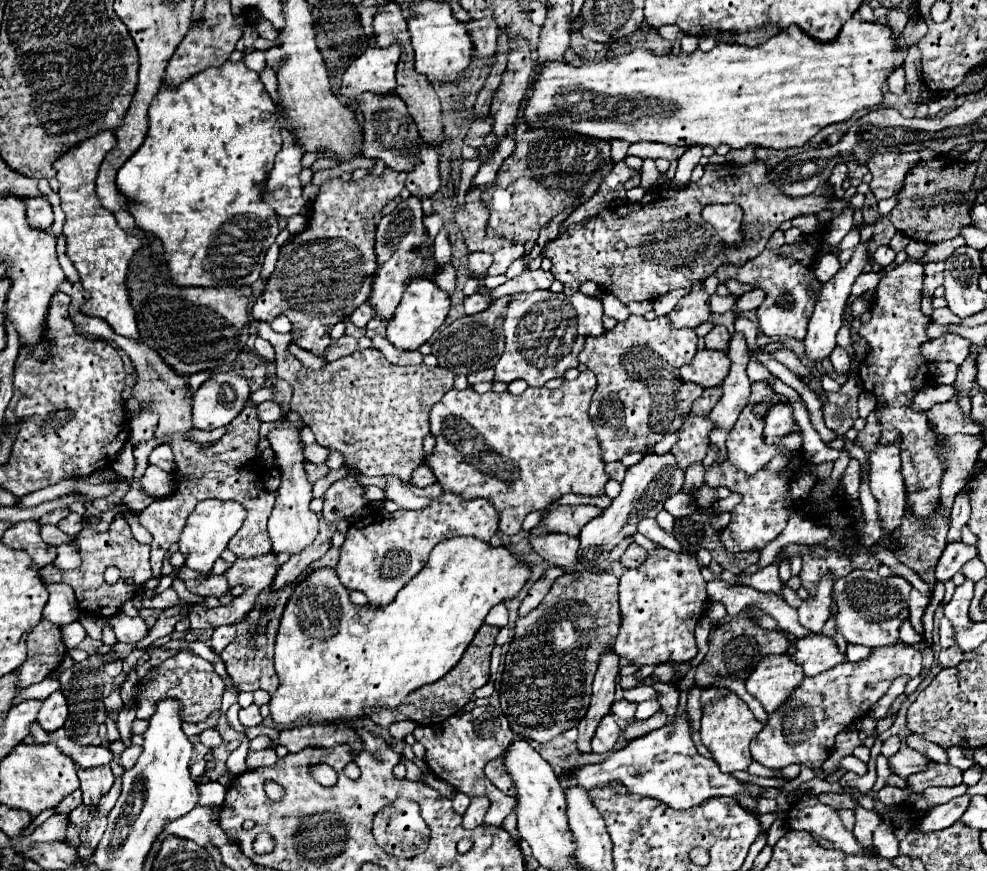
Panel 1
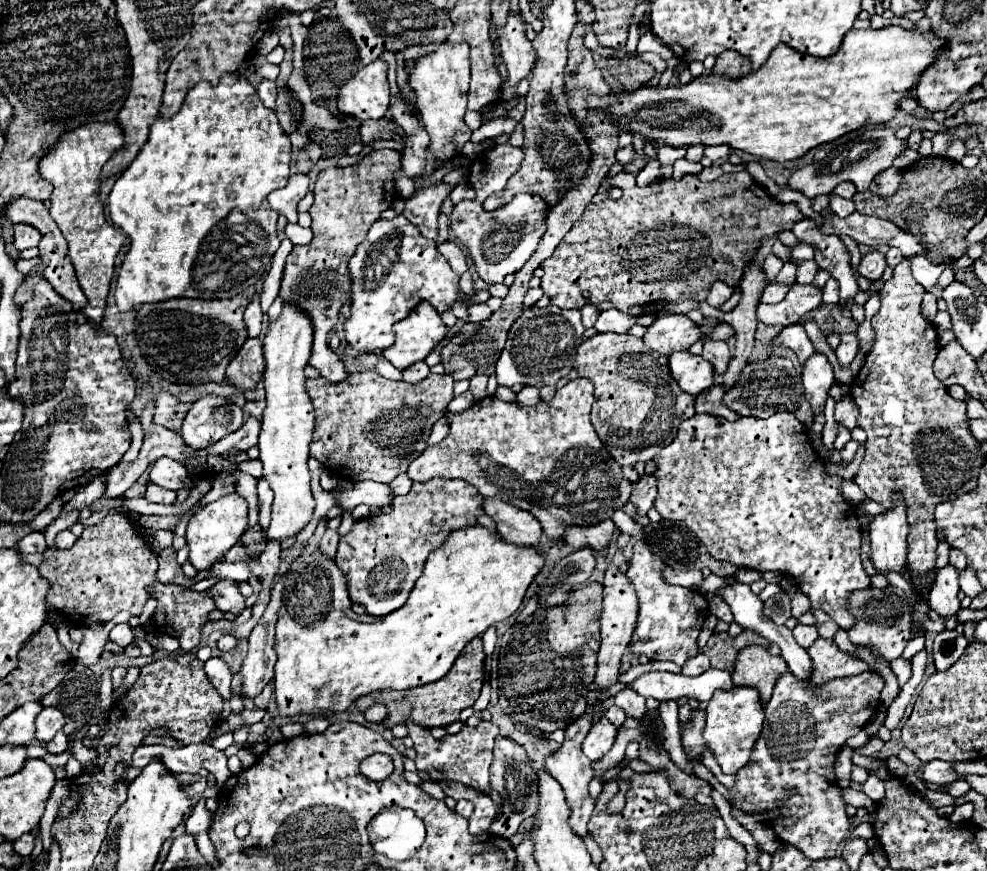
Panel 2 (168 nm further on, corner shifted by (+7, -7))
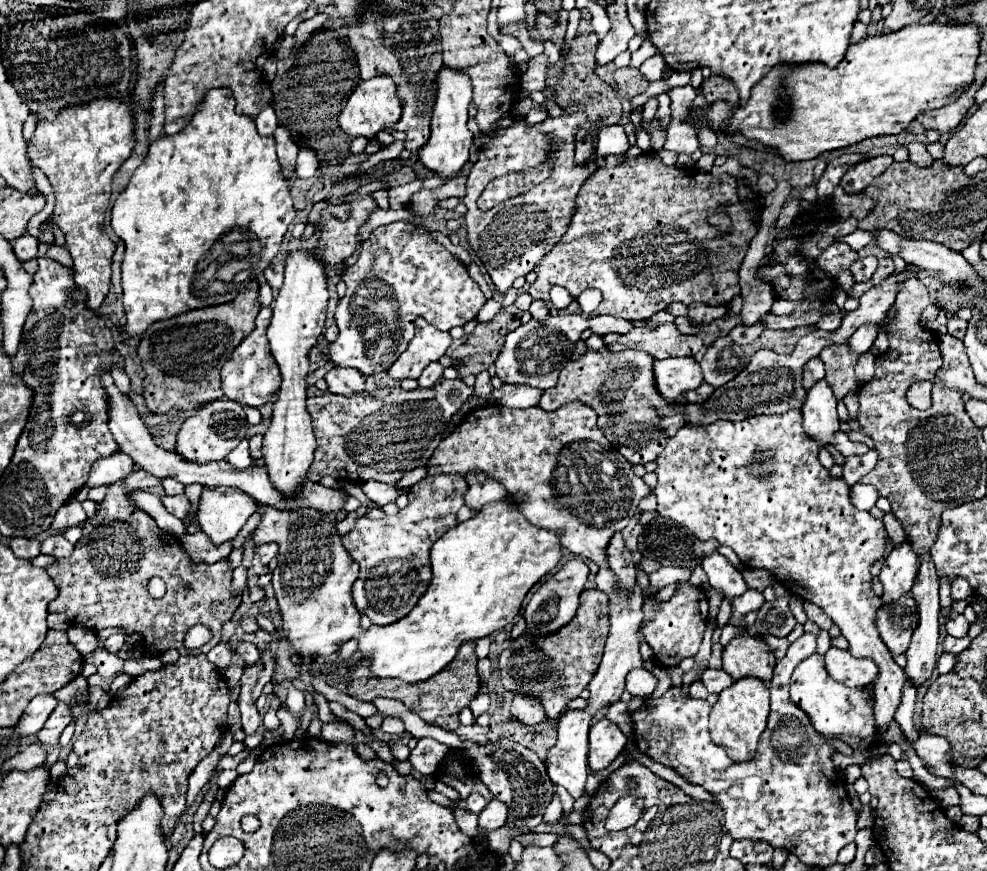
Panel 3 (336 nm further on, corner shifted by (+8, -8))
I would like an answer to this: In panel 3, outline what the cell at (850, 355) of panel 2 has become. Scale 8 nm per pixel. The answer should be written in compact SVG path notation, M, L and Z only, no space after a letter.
M864 324L860 326L850 338L848 338L848 348L850 352L856 352L856 354L864 354L872 348L874 340L876 340L876 334L878 334L878 326L876 324Z

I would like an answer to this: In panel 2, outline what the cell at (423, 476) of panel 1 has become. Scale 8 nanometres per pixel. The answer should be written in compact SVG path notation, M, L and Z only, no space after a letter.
M401 473L389 483L389 489L393 491L393 495L407 495L411 491L411 485L413 481L407 477L407 473Z

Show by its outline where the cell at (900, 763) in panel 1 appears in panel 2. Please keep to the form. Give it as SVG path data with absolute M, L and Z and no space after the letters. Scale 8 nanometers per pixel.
M931 761L931 763L925 763L921 769L923 773L923 779L929 781L929 783L937 783L937 785L947 785L955 779L965 779L961 775L955 773L953 765L947 763L947 761Z

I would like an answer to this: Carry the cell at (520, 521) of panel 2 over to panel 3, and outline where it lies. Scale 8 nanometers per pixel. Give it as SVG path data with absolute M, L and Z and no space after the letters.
M476 472L476 476L466 476L466 480L470 486L468 496L466 496L466 506L472 508L474 512L480 512L490 502L508 498L508 492L504 486L496 484L494 480L484 480L480 472Z

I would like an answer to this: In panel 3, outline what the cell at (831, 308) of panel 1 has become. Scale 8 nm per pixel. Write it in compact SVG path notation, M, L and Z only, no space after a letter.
M818 380L806 396L804 408L804 430L814 440L832 442L832 434L840 428L840 420L836 414L836 398L826 380Z

